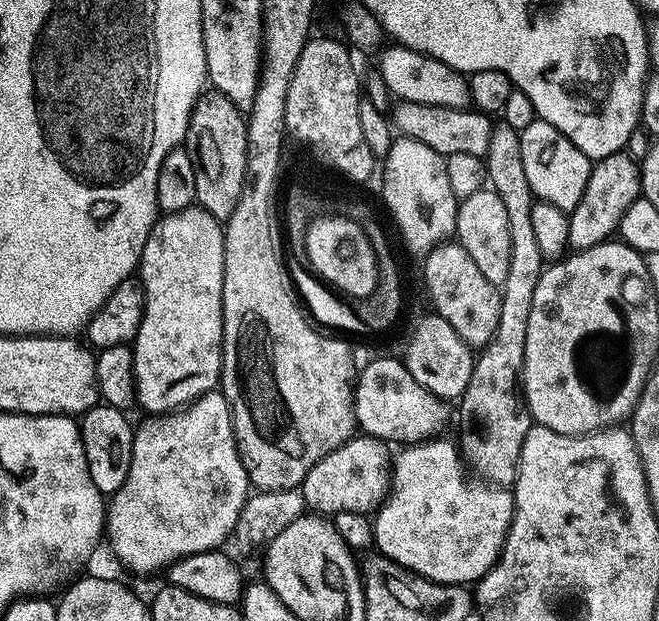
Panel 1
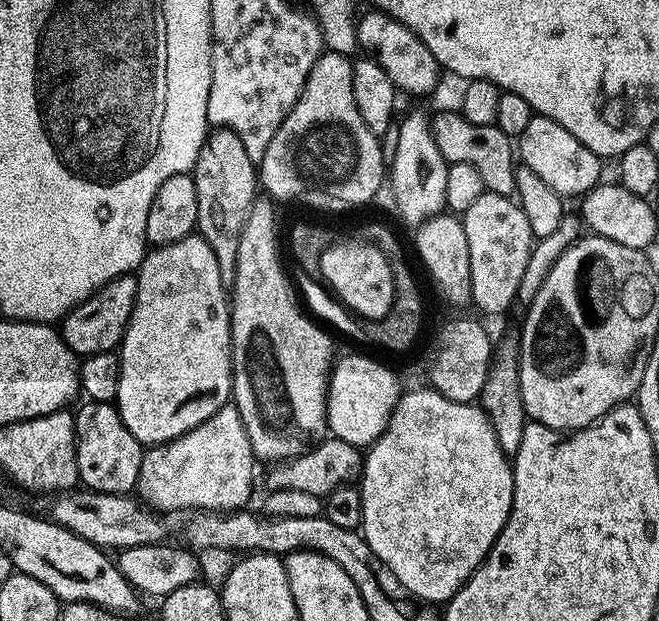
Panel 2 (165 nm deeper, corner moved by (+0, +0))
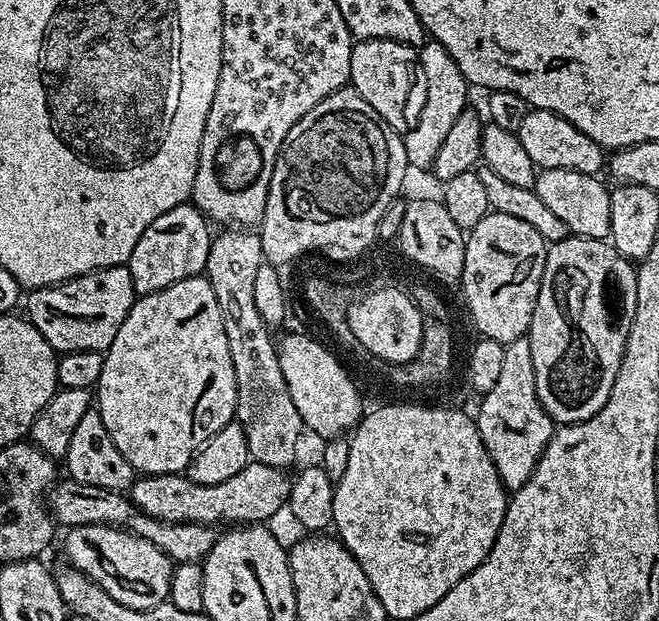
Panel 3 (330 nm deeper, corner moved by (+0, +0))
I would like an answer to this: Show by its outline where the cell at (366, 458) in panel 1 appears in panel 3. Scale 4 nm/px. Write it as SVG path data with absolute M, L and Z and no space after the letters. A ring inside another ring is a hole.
M255 462L226 478L226 482L214 482L214 486L195 484L184 474L145 475L133 483L130 499L139 511L171 524L220 526L225 520L228 526L247 526L253 522L268 522L279 508L287 505L292 489L292 480L288 475L287 471Z

